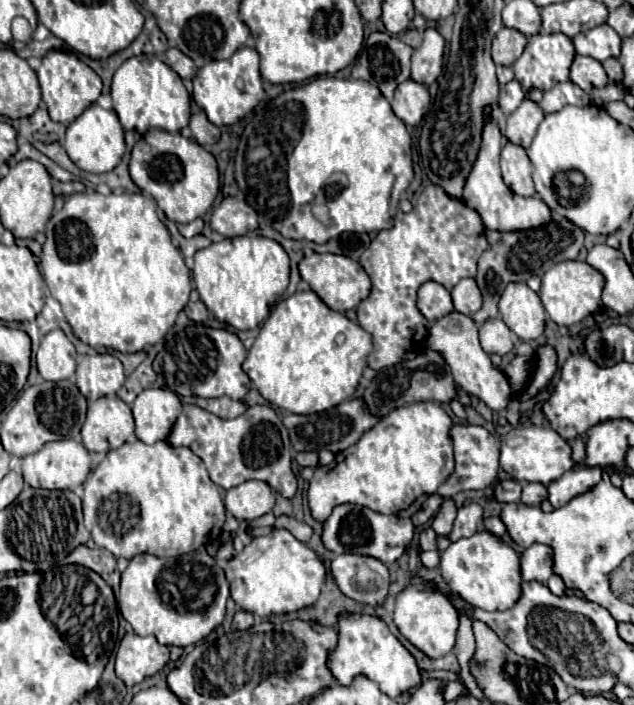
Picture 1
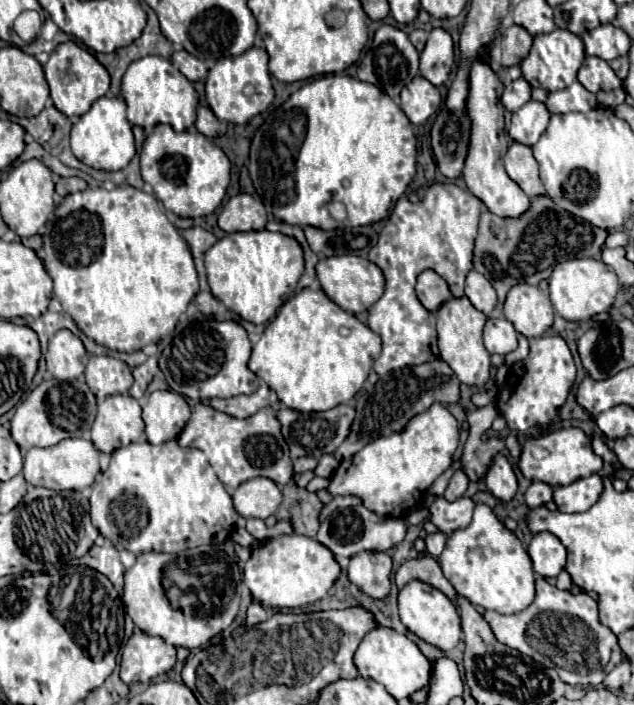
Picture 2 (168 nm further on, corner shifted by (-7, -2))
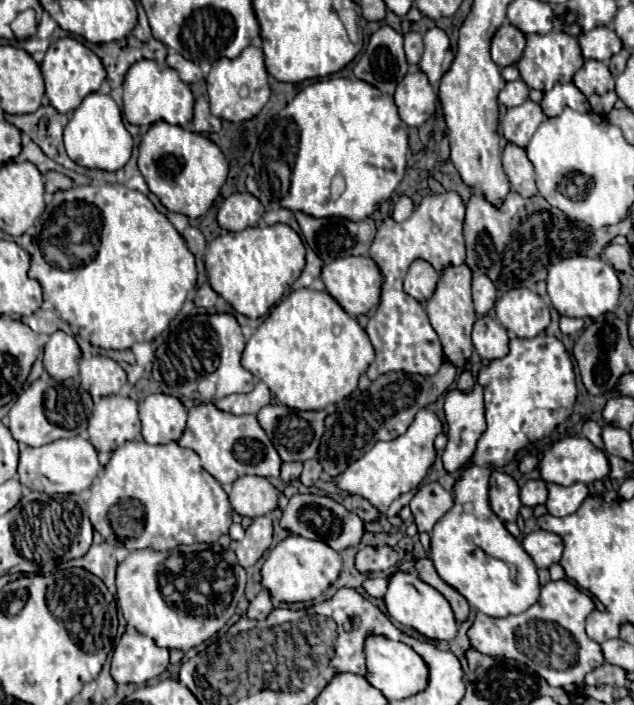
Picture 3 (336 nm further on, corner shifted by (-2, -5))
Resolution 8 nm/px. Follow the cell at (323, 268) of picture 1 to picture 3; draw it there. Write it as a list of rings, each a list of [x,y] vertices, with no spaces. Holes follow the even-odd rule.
[[[346,256],[338,258],[322,268],[322,282],[326,286],[326,292],[350,314],[360,316],[366,314],[370,308],[374,308],[380,302],[380,286],[382,276],[372,258],[366,256]]]

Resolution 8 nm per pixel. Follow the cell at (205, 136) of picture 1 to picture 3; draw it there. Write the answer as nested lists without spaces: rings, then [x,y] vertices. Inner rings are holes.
[[[198,98],[196,100],[196,106],[194,106],[194,132],[218,132],[220,130],[220,120],[214,118],[210,114],[210,108],[208,108],[208,98]]]

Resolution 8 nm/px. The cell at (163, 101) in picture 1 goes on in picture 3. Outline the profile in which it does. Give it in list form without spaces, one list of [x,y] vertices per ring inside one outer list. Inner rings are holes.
[[[136,62],[124,78],[124,96],[122,96],[122,112],[130,124],[136,126],[150,126],[154,122],[168,122],[174,126],[188,126],[192,120],[192,108],[194,108],[194,94],[184,84],[176,70],[170,66],[158,66],[156,62]]]

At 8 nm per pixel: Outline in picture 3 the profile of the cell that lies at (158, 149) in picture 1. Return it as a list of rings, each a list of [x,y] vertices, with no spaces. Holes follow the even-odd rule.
[[[166,122],[152,124],[142,136],[138,168],[162,206],[168,212],[180,212],[188,218],[200,218],[210,210],[228,176],[228,162],[214,142],[180,126],[168,126]]]

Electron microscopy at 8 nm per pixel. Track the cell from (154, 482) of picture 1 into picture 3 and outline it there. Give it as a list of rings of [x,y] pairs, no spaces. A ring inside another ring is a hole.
[[[144,440],[124,442],[112,452],[110,462],[102,468],[98,482],[90,486],[90,492],[92,496],[88,500],[88,516],[92,526],[106,538],[108,522],[116,538],[128,550],[172,550],[176,546],[190,546],[196,542],[214,544],[222,534],[228,534],[234,514],[222,486],[200,466],[198,454],[188,448],[180,448],[176,442],[160,446],[150,446]]]

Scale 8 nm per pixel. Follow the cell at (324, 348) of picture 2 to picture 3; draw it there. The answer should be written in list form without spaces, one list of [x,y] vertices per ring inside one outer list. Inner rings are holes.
[[[310,288],[294,290],[280,300],[242,354],[242,366],[264,382],[280,404],[294,410],[324,410],[344,400],[372,362],[374,348],[358,320],[348,316],[328,292]]]

